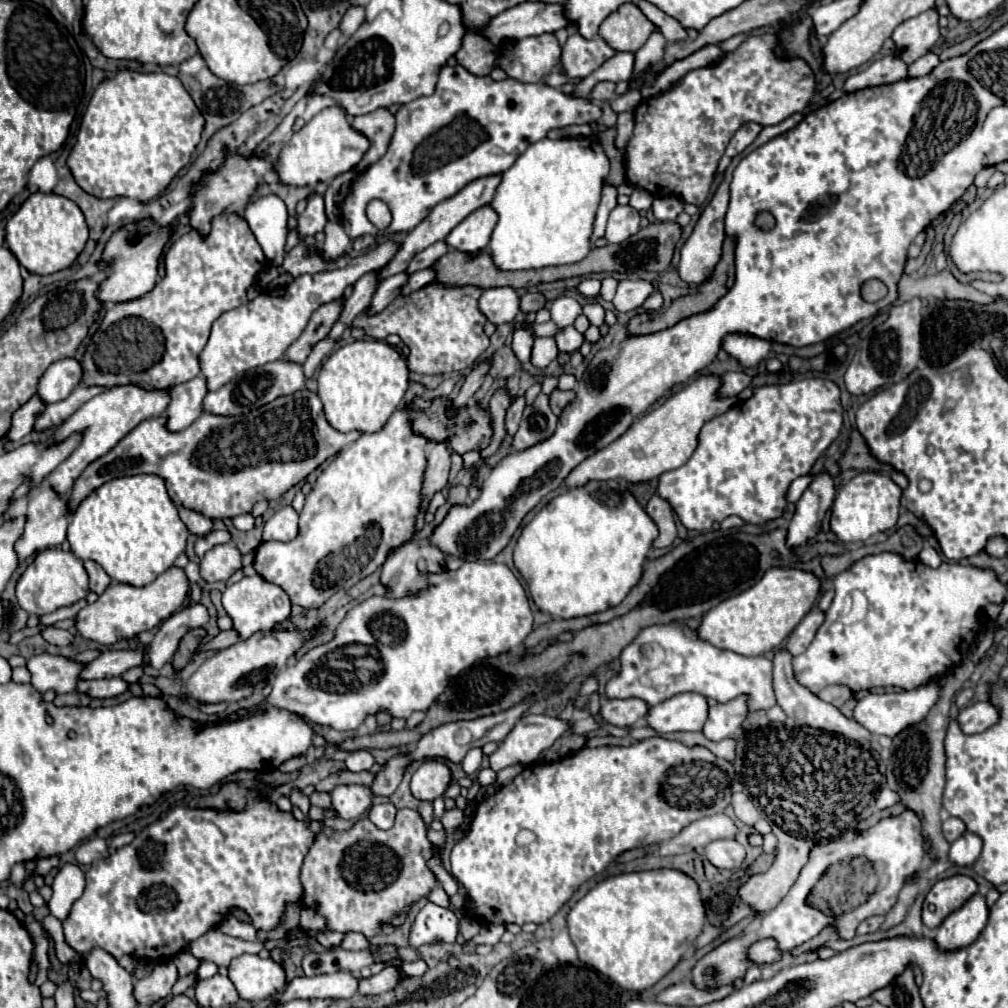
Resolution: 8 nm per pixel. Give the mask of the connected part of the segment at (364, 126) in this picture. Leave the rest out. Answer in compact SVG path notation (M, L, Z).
M378 109L366 115L352 117L350 125L354 131L362 133L370 141L368 151L356 165L356 171L364 171L386 153L386 147L390 145L390 135L394 133L394 115L388 109Z

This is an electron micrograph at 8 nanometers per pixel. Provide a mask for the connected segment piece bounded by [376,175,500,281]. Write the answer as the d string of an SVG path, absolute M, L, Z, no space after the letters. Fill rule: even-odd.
M490 175L490 179L476 179L474 183L470 183L470 187L464 187L458 195L454 195L454 199L446 199L446 203L438 203L438 207L434 207L430 211L430 215L426 219L422 219L422 223L404 237L404 241L402 241L400 249L394 253L394 257L384 267L380 267L376 271L378 281L384 281L384 279L388 279L388 277L392 277L396 273L402 273L416 253L424 251L426 247L430 247L436 241L442 241L462 219L466 219L476 209L488 205L490 199L494 197L494 187L498 187L498 179L500 179L500 175Z

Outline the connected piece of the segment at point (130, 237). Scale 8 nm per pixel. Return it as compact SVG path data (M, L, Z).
M148 217L148 219L126 223L118 231L114 231L98 261L100 269L106 271L106 275L98 285L96 299L102 305L106 305L106 303L134 301L134 299L148 295L156 287L158 261L164 251L164 245L170 241L174 229L176 229L174 225L156 225L154 219Z

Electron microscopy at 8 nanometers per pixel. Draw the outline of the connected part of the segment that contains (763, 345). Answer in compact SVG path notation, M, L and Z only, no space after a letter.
M730 335L724 337L724 351L736 359L742 367L756 367L770 355L770 341L752 335Z

